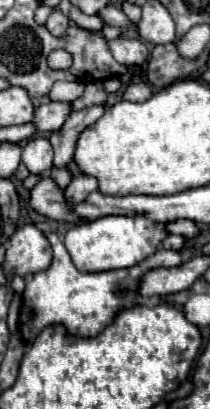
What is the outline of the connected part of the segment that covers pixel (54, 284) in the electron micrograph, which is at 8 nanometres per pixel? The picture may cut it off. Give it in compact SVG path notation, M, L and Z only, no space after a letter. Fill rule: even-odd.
M46 233L46 237L52 243L54 259L52 265L46 271L34 273L32 281L26 277L26 289L22 295L22 307L20 307L20 319L18 327L22 333L22 339L26 347L34 343L38 333L54 323L62 323L72 335L80 337L94 337L104 331L106 325L112 323L114 315L126 307L134 307L138 281L148 269L156 267L176 267L182 263L182 257L178 251L160 249L154 255L150 255L146 261L128 267L128 269L116 269L116 271L100 271L100 273L82 273L74 267L70 261L70 255L64 247L64 243L54 235Z

